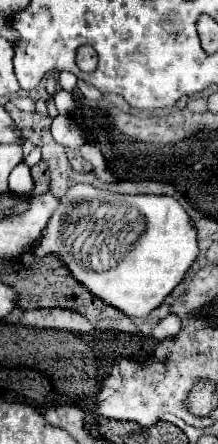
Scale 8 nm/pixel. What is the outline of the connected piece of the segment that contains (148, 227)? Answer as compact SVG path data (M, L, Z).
M76 184L58 200L60 206L46 224L34 256L58 256L78 284L128 318L146 316L160 306L198 256L192 218L172 196L114 194Z

